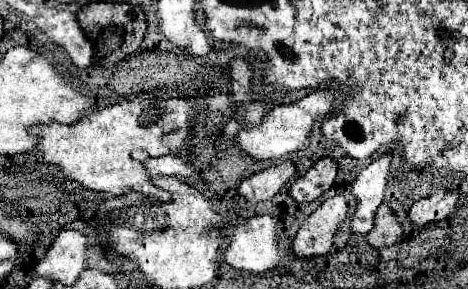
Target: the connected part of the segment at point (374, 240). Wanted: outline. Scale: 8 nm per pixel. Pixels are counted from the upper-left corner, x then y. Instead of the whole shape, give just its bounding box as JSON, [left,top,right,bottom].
[366,203,404,247]

